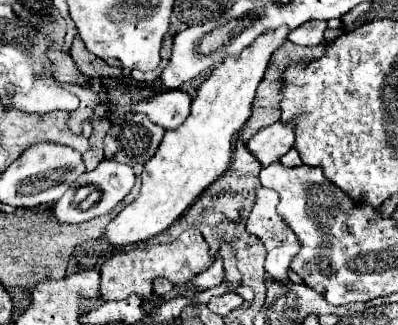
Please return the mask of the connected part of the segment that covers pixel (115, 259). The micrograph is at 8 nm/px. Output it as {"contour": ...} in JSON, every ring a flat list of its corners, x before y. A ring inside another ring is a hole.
{"contour":[[196,228,182,232,180,238,176,238,170,244,150,246,150,248,138,246,138,248,120,250,120,252,112,254,110,258,106,258,106,262,100,266,102,298,104,300,126,300,130,294,138,294,142,298,142,302,148,302,154,294,156,278,166,278,174,286,180,286,180,284,192,280,196,274,206,270,206,258,212,258,210,246,206,244,200,230,196,230]]}

